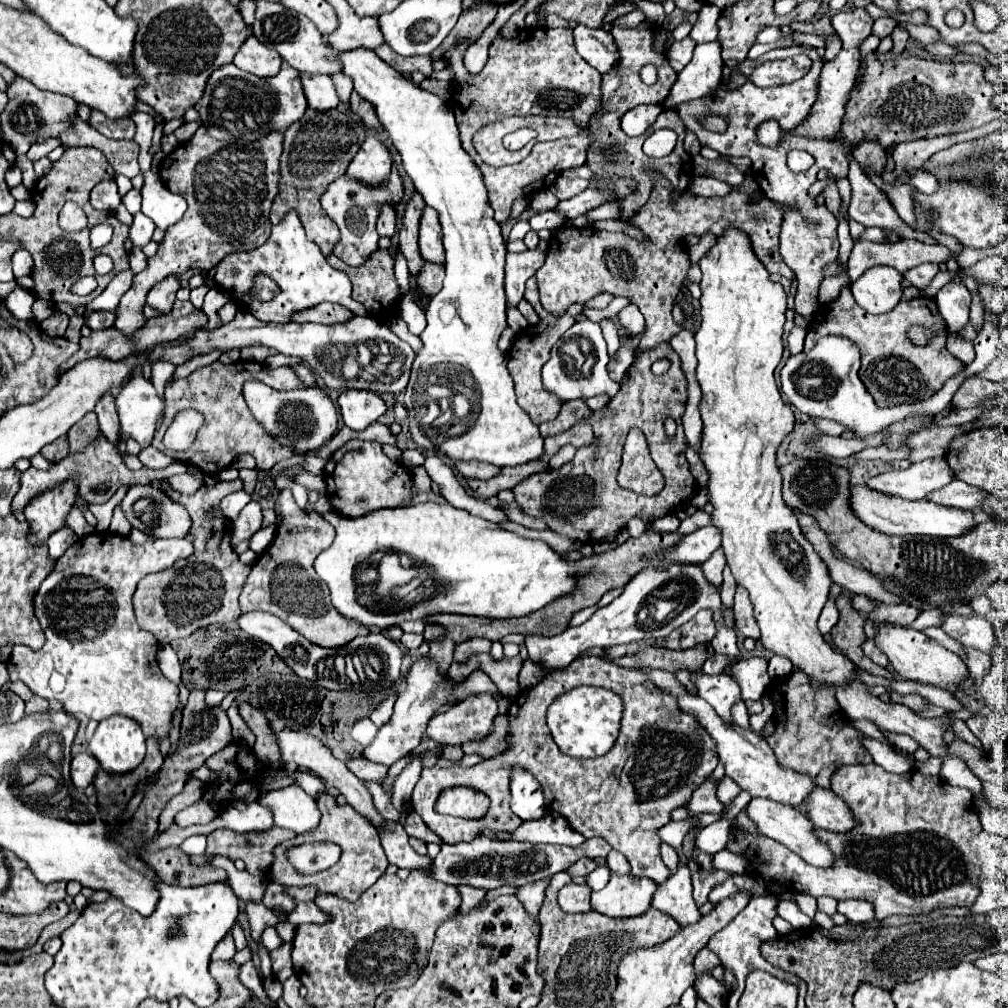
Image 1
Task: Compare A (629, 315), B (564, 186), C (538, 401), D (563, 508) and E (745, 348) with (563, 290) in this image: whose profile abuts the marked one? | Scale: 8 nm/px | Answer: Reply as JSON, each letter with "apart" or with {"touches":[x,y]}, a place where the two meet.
{"A":{"touches":[642,314]},"B":"apart","C":{"touches":[547,309]},"D":{"touches":[654,347]},"E":{"touches":[750,246]}}

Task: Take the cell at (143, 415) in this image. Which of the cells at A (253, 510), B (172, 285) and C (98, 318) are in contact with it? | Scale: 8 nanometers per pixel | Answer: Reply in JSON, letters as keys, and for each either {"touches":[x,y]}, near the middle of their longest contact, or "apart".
{"A":"apart","B":"apart","C":"apart"}

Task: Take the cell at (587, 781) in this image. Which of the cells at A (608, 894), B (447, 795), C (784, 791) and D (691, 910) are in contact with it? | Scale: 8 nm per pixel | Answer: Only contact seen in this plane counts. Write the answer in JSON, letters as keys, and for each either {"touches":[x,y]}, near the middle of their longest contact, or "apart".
{"A":{"touches":[644,877]},"B":{"touches":[459,816]},"C":{"touches":[683,710]},"D":{"touches":[663,881]}}

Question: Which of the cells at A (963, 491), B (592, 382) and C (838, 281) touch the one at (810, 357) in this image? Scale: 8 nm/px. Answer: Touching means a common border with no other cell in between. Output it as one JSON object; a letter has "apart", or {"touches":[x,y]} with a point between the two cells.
{"A":"apart","B":"apart","C":"apart"}

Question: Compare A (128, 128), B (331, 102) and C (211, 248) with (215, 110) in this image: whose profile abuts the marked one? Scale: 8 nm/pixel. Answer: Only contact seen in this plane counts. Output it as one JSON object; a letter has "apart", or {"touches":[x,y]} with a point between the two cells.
{"A":"apart","B":{"touches":[303,90]},"C":{"touches":[239,141]}}

